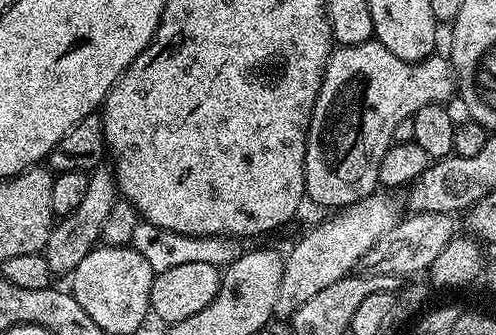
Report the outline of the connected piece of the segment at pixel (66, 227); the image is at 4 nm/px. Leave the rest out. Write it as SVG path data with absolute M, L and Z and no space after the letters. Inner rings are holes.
M98 169L89 175L87 193L83 196L79 209L75 209L70 215L60 216L54 222L53 232L45 246L43 254L47 265L53 270L54 276L72 276L79 261L83 261L83 257L87 257L87 253L93 251L95 244L102 238L105 222L118 198L117 180L112 170Z

